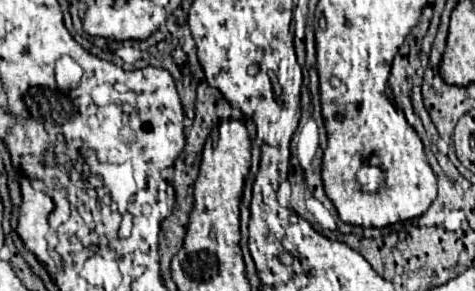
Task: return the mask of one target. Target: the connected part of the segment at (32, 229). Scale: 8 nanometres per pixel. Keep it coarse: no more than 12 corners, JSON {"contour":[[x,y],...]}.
{"contour":[[22,187],[18,233],[44,263],[52,197]]}

